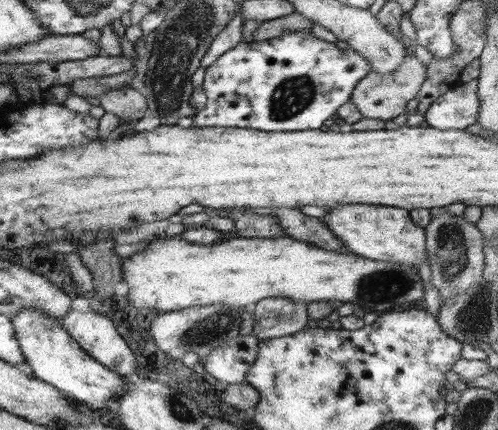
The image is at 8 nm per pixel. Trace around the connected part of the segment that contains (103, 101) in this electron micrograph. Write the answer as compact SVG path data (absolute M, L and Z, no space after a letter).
M129 86L108 90L97 97L105 112L115 114L120 119L141 119L146 115L146 98Z

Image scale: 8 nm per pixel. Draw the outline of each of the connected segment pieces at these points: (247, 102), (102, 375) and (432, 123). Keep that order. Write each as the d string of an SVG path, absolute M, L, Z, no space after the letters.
M312 30L286 32L253 44L239 43L223 53L206 68L201 88L207 97L206 107L193 115L193 126L248 128L264 132L298 132L319 129L346 102L356 84L370 72L371 63L352 48L340 50L336 44L316 38Z
M24 307L11 318L11 322L24 360L32 368L34 377L58 388L70 399L87 404L90 408L108 409L108 403L124 389L124 377L86 354L62 327L60 319L34 307Z
M477 82L461 83L430 104L424 114L425 125L443 131L464 130L478 120L480 103Z

